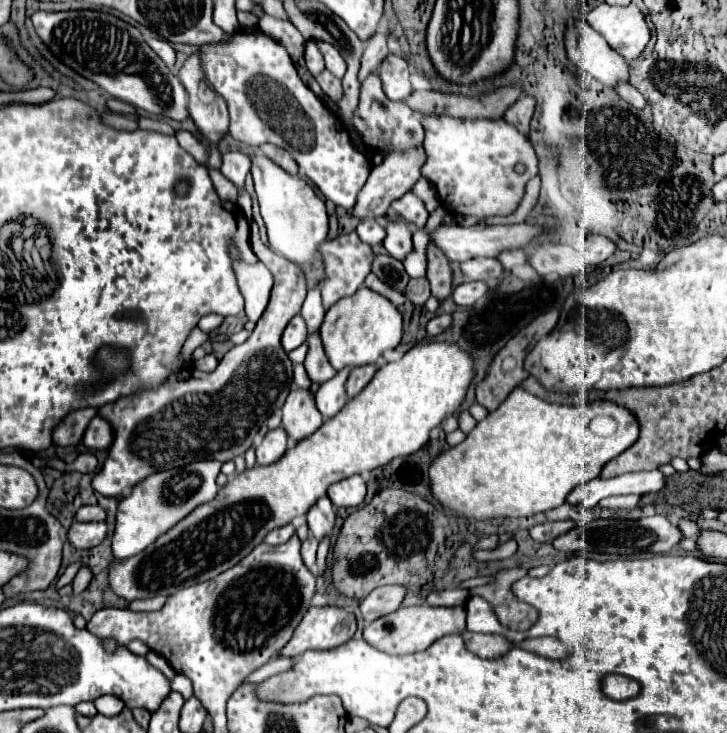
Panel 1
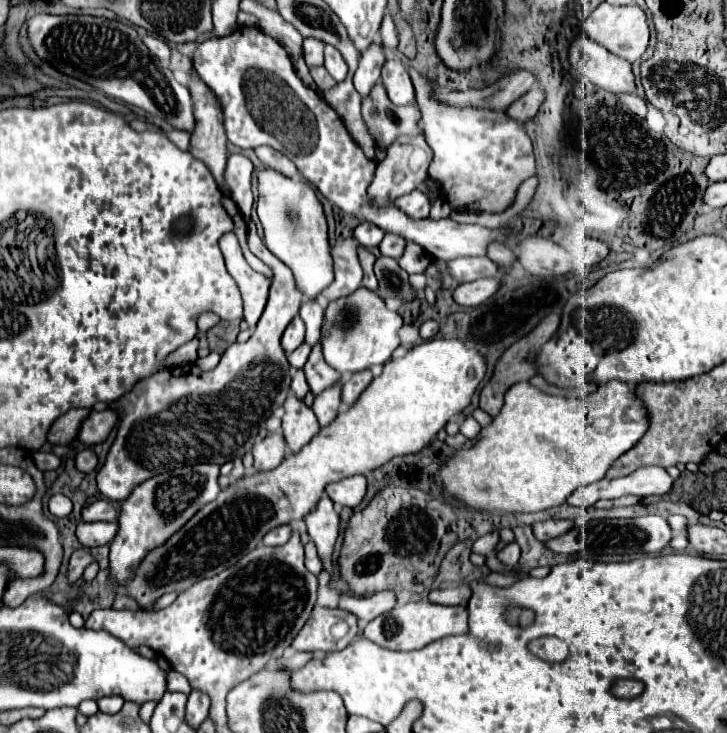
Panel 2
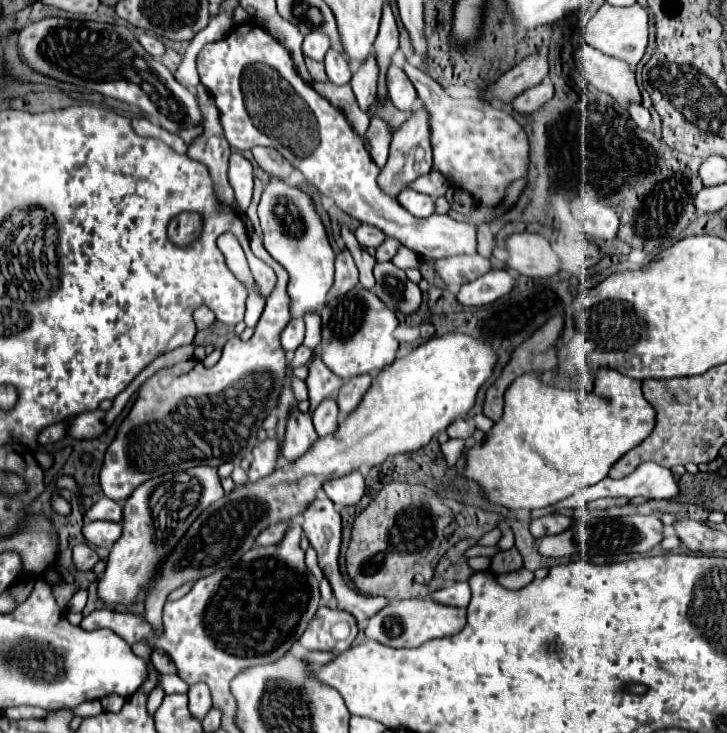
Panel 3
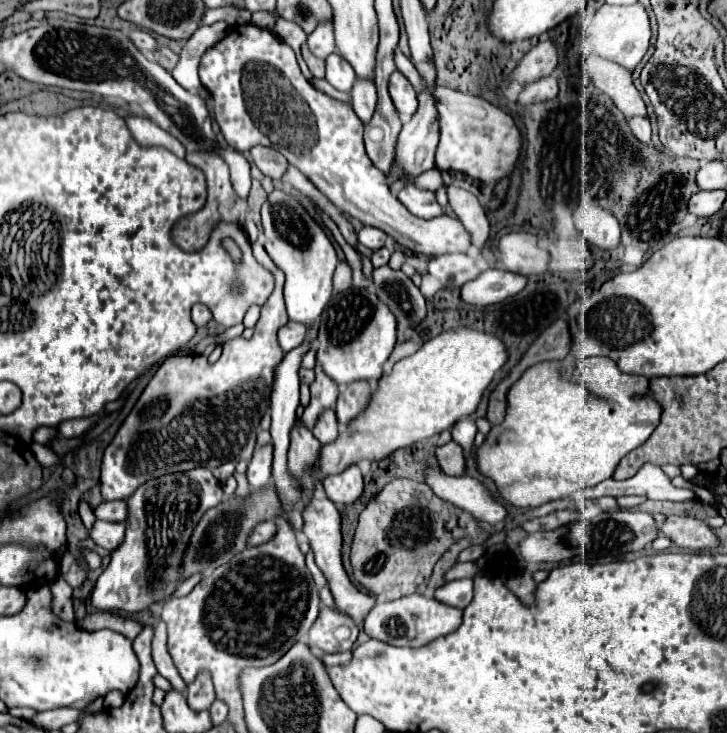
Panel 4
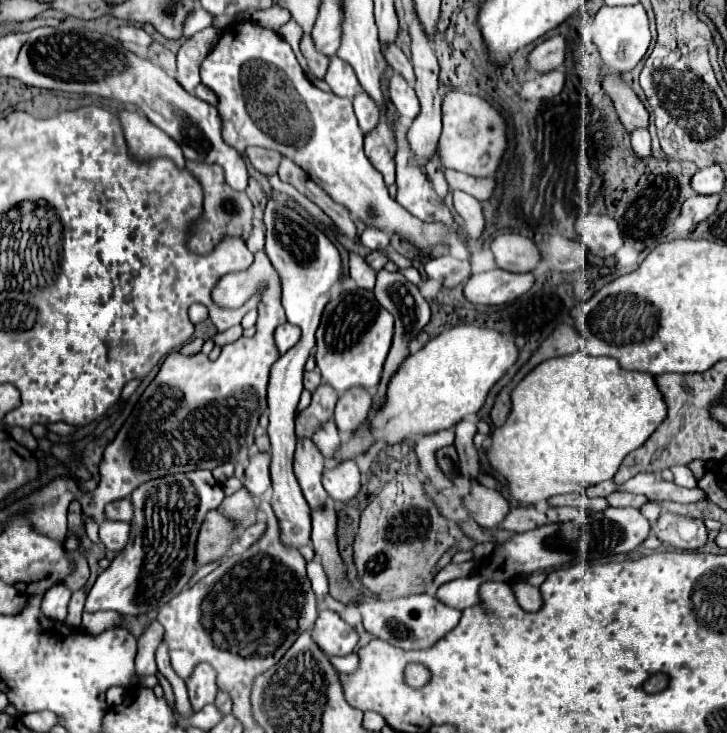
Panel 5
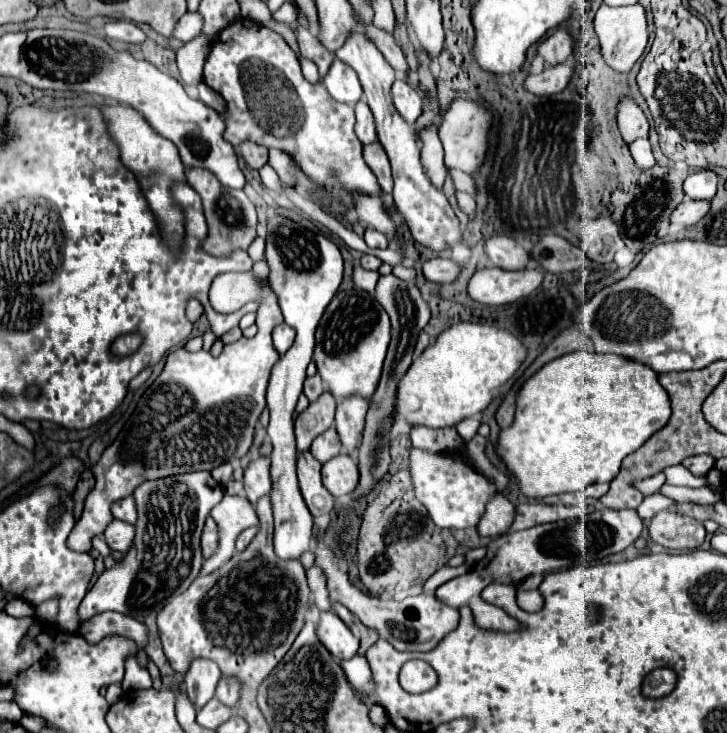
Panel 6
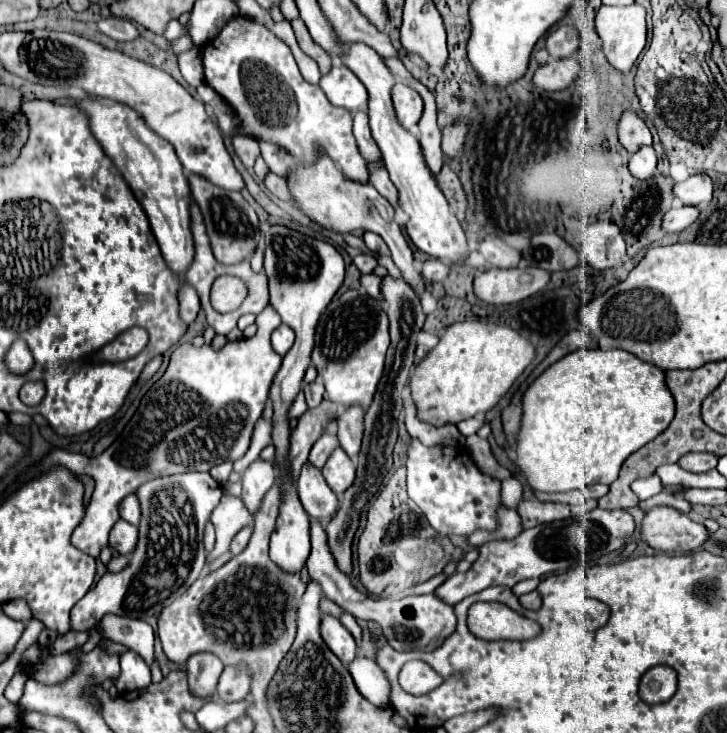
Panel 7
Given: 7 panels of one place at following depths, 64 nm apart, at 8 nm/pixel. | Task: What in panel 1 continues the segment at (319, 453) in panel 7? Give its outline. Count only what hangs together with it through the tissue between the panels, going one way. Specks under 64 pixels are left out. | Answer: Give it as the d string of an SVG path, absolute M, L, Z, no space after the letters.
M338 372L338 376L334 376L332 380L328 380L328 384L322 384L318 388L316 408L324 420L336 416L340 408L346 404L346 392L344 392L346 378L348 378L348 372Z

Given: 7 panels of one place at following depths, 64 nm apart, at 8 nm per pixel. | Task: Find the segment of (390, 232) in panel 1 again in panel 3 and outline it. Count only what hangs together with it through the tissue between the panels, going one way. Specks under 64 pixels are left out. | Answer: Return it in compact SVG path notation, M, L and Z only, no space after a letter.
M388 238L384 244L380 244L380 248L376 250L376 262L386 262L390 260L398 250L398 240Z

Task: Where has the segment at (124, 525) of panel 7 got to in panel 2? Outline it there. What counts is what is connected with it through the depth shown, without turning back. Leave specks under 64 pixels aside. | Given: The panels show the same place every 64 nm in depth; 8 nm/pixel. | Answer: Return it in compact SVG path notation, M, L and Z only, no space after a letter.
M80 522L76 528L76 536L80 544L86 548L110 544L116 532L118 532L118 522Z

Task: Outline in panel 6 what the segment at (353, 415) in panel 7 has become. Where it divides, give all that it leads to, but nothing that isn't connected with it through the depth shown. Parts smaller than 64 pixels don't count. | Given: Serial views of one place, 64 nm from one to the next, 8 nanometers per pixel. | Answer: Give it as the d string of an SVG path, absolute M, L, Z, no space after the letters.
M352 398L342 400L336 408L336 430L342 442L342 452L354 456L360 446L360 432L364 430L364 416L368 410L368 400Z

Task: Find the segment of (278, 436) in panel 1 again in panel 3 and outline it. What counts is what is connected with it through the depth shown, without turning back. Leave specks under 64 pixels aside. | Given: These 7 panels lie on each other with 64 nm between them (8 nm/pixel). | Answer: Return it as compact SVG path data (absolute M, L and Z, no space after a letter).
M268 438L256 444L256 448L252 450L252 456L254 458L248 470L248 478L250 482L258 482L276 470L276 440Z

